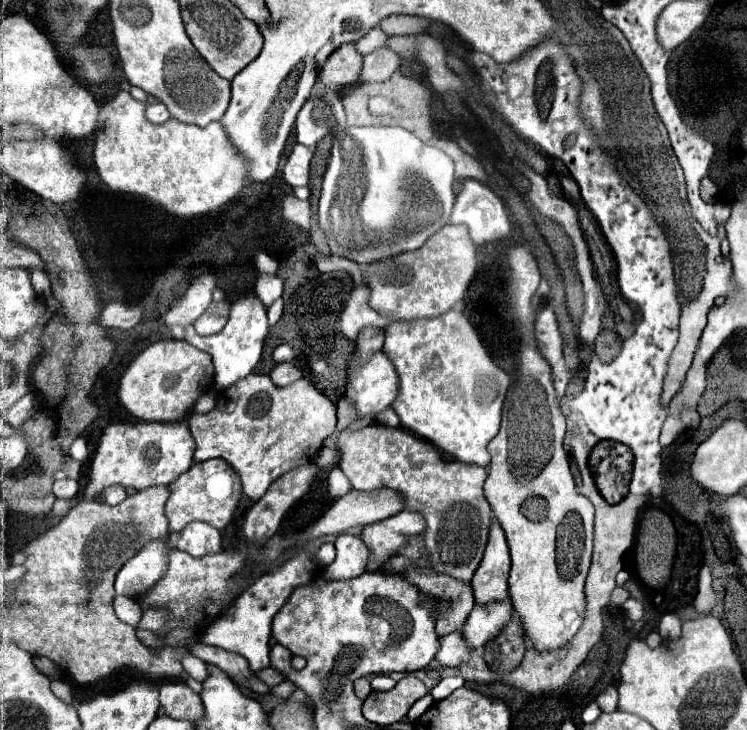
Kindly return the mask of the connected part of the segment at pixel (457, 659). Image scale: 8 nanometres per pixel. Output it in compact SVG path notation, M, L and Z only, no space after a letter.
M454 632L440 638L440 650L436 654L436 660L440 662L440 666L456 668L460 664L466 664L470 660L470 654L472 648L468 648L468 642L464 640L462 632Z

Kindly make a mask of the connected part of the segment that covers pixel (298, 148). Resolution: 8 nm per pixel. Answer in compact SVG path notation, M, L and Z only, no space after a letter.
M296 144L286 166L284 166L284 178L290 186L306 186L308 184L308 170L312 160L312 148Z

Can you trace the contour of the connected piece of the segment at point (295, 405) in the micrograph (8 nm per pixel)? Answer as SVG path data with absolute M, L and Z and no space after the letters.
M252 374L226 388L214 410L206 414L192 412L188 424L196 440L194 460L224 458L238 472L244 494L258 500L278 476L312 462L322 440L336 430L336 406L306 378L278 388L270 376Z

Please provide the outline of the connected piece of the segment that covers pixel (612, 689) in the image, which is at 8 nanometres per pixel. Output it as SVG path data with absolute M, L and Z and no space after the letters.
M606 686L606 688L596 696L596 704L600 706L602 712L614 712L616 706L618 706L616 686Z

